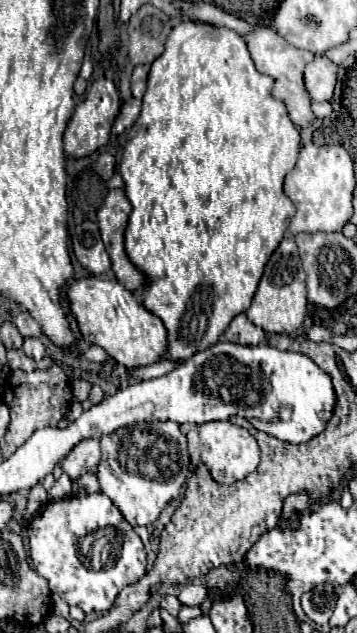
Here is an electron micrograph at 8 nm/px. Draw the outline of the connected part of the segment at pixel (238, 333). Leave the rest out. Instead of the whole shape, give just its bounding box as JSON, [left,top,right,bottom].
[224,313,264,345]

